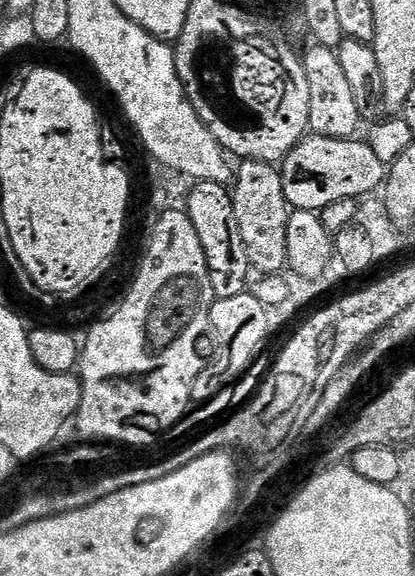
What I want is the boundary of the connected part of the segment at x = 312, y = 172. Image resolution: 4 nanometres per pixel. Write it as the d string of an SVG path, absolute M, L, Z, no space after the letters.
M316 133L304 137L280 166L289 207L295 211L315 213L334 202L356 200L375 193L372 191L383 185L387 169L367 141L334 139Z

